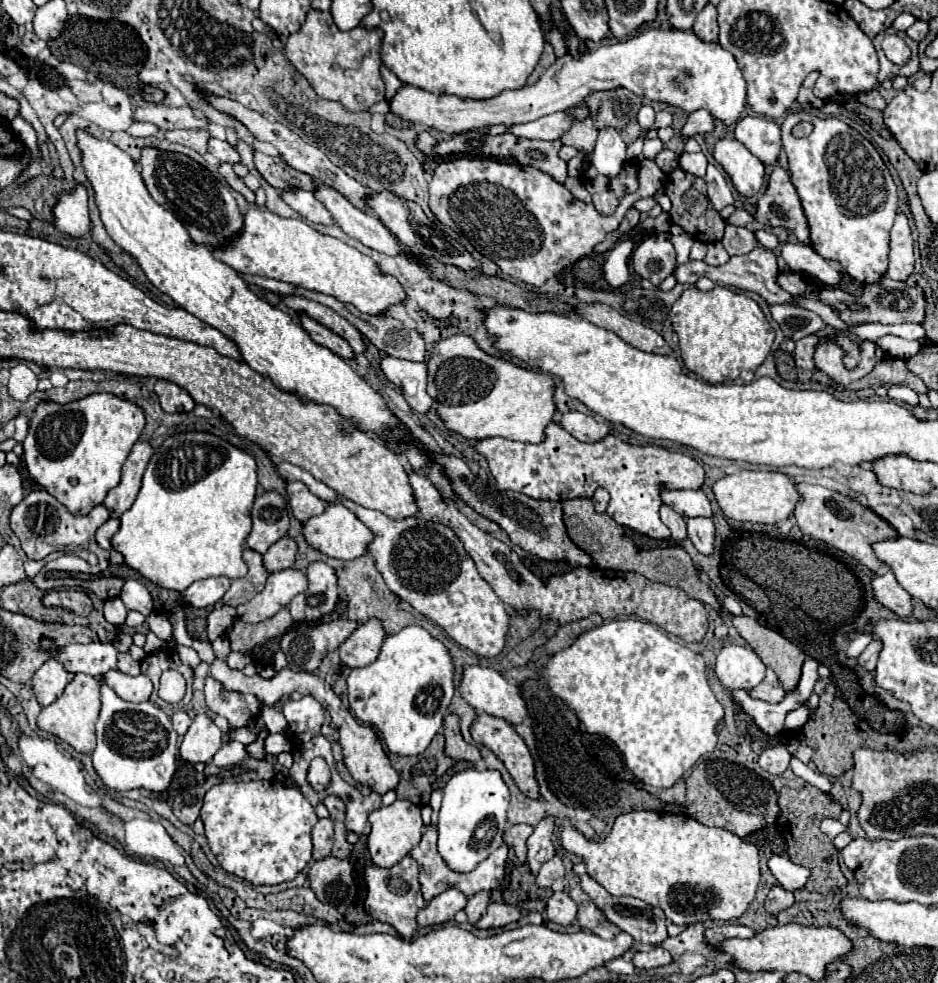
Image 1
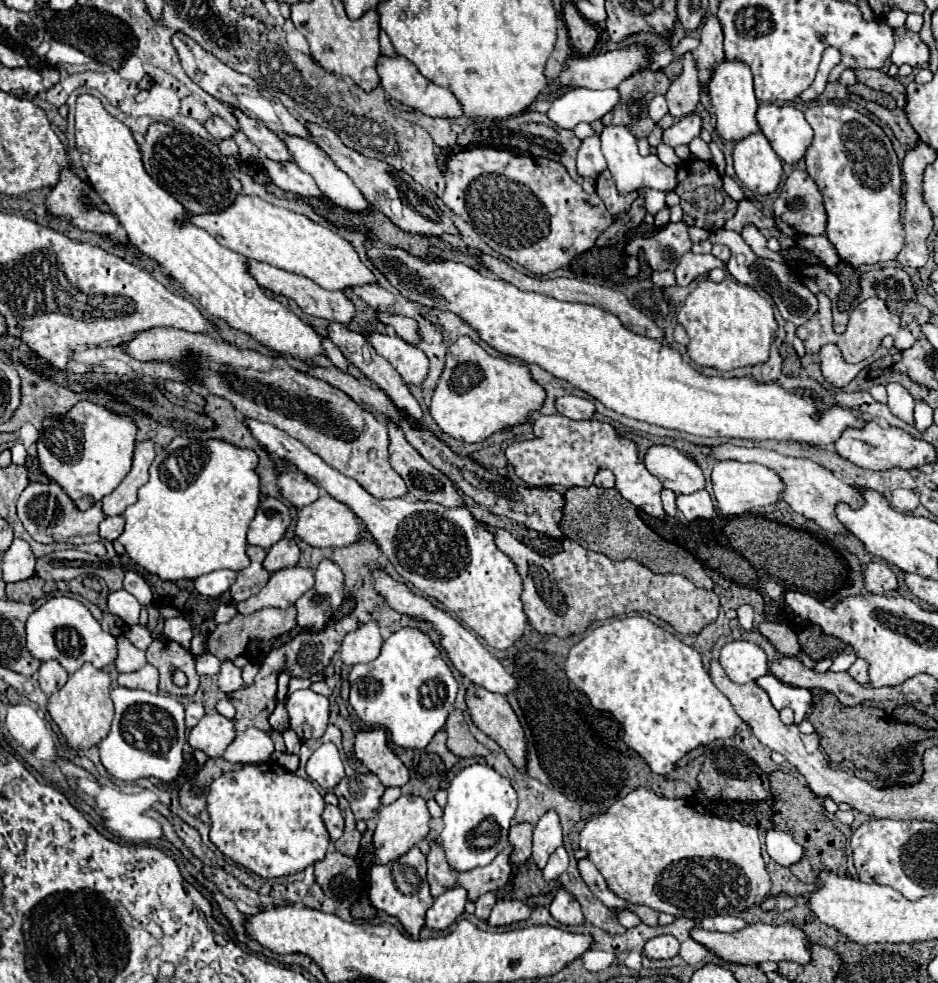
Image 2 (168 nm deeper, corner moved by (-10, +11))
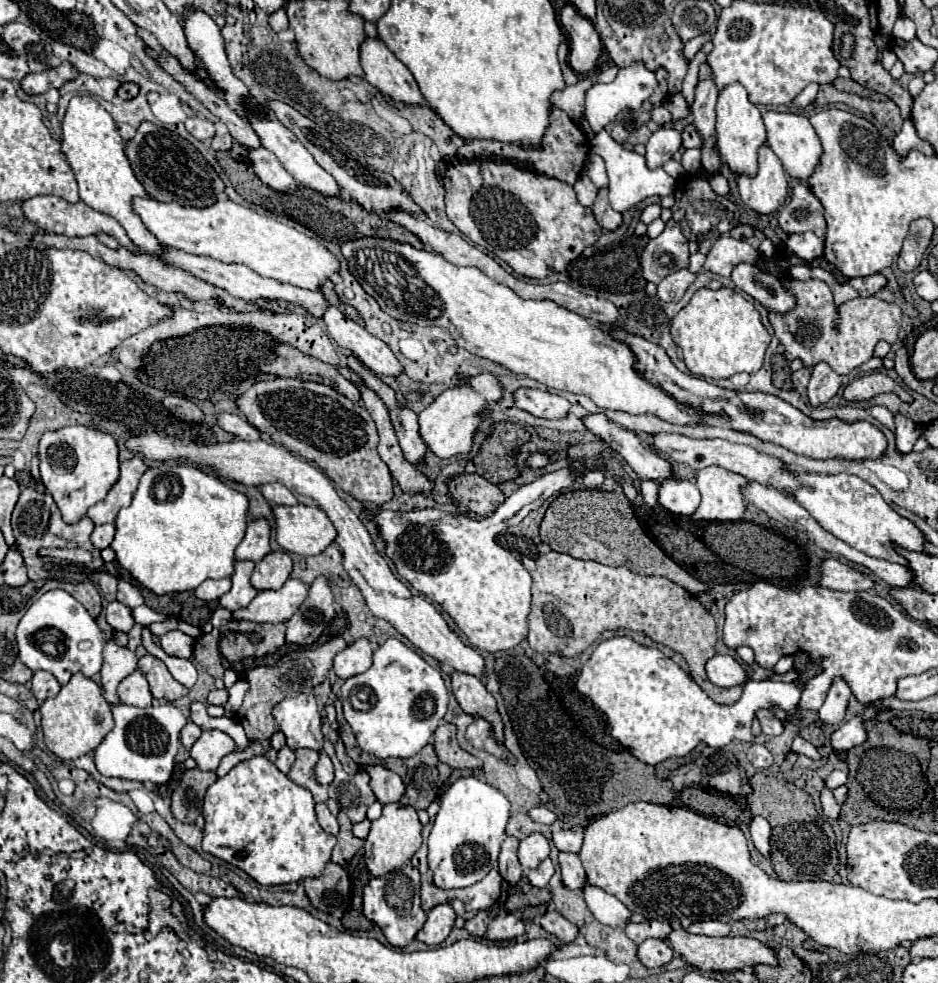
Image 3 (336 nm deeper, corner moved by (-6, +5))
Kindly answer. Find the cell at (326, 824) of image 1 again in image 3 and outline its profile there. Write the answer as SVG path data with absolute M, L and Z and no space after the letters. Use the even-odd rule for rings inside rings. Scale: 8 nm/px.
M316 804L316 814L318 814L318 822L320 826L328 832L328 834L338 834L338 820L336 816L328 810L326 804Z

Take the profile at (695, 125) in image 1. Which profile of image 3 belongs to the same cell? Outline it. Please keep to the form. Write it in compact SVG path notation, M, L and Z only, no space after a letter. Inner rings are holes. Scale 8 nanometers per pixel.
M660 128L654 132L646 144L646 164L648 168L658 168L666 160L672 158L674 152L678 152L682 146L682 132L678 128Z

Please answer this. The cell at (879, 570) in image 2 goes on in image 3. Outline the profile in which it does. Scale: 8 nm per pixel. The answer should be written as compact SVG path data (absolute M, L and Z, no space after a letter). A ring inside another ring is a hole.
M834 558L822 562L822 580L820 584L830 590L840 590L840 592L858 592L858 590L872 590L874 580L848 564L842 564Z

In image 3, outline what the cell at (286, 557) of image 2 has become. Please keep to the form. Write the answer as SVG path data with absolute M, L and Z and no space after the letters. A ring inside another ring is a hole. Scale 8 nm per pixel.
M286 552L266 554L254 568L252 586L256 590L278 590L292 572L292 558Z

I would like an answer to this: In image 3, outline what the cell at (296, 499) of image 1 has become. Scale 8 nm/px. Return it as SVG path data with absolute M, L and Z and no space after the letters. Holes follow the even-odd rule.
M262 484L260 492L270 504L276 504L276 506L296 506L298 504L294 494L282 484Z

